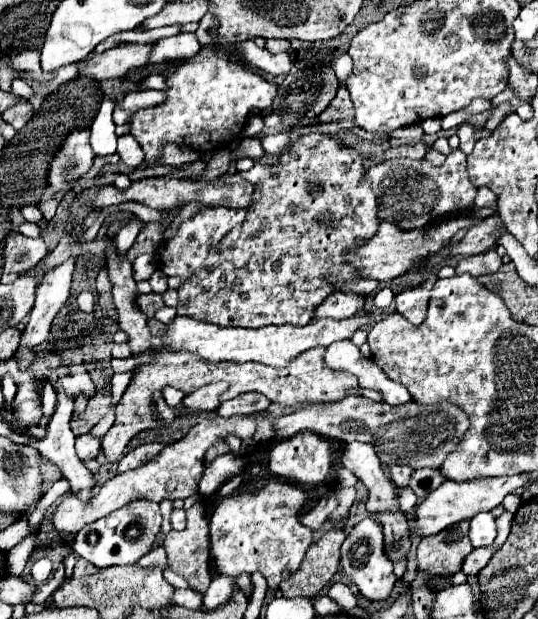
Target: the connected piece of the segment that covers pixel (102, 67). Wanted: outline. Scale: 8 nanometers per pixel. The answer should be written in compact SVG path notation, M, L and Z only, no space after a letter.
M121 45L107 49L103 53L91 53L85 61L81 59L79 75L91 77L97 81L121 79L129 69L141 67L147 63L151 45Z

